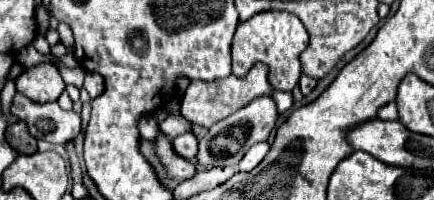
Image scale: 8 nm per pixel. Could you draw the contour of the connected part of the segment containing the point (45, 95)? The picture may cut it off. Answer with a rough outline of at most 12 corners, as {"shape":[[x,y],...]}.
{"shape":[[52,62],[16,78],[16,90],[34,102],[54,102],[64,80]]}

